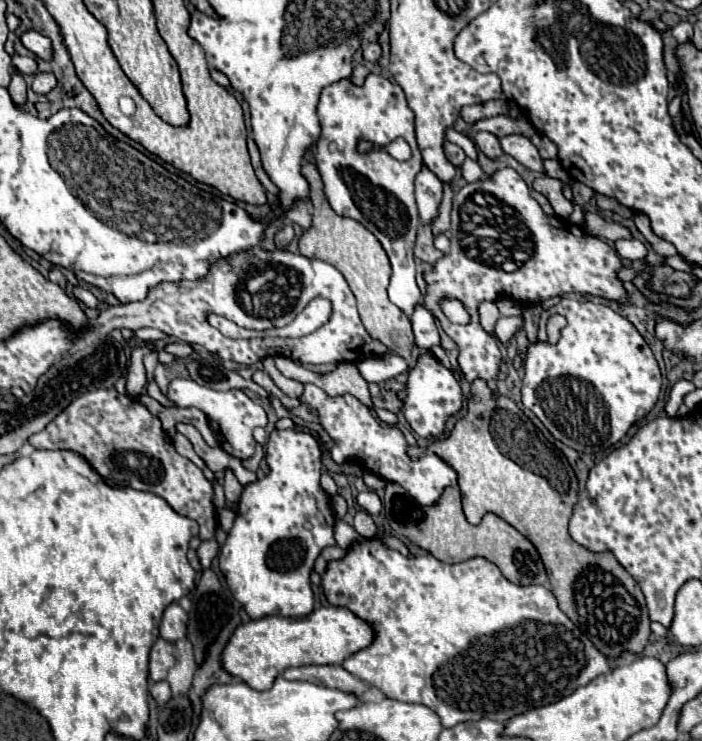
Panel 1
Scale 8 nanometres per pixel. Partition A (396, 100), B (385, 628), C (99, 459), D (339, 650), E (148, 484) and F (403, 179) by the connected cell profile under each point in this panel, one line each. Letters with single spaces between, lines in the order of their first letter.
A F
B
C E
D

